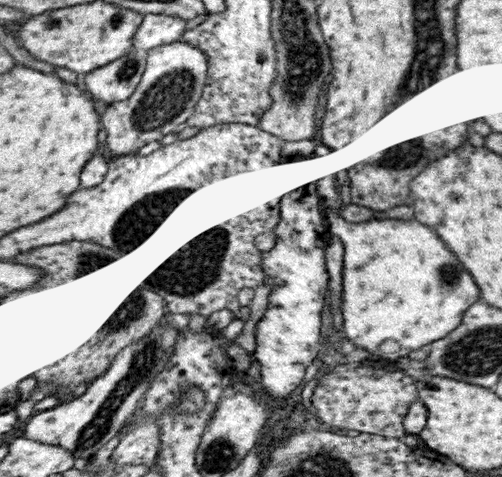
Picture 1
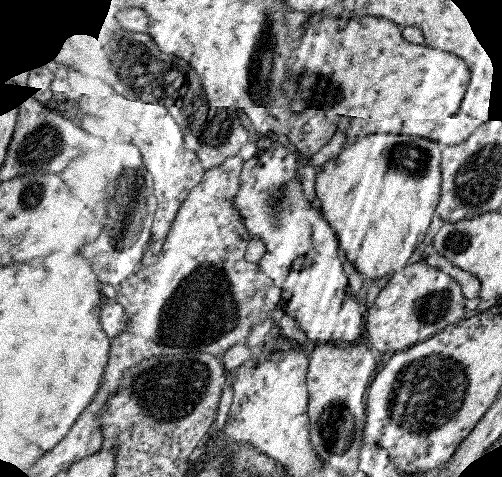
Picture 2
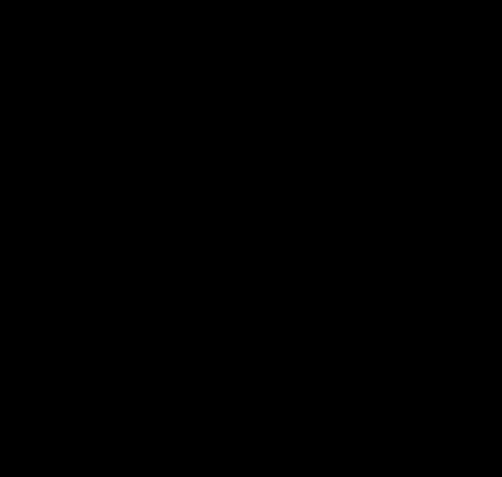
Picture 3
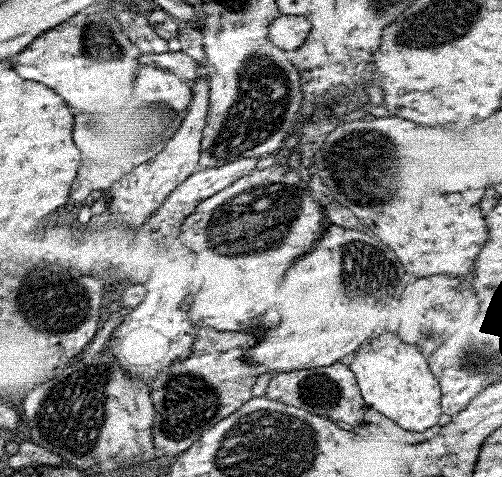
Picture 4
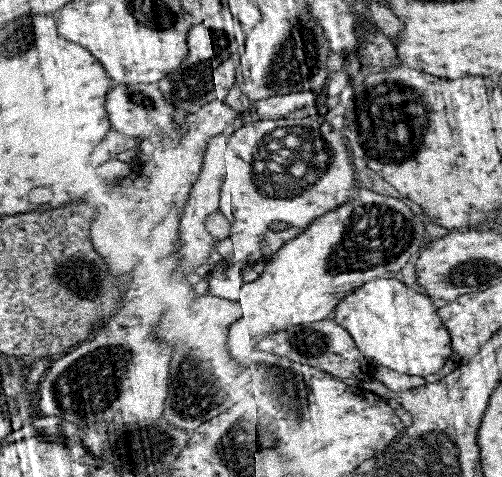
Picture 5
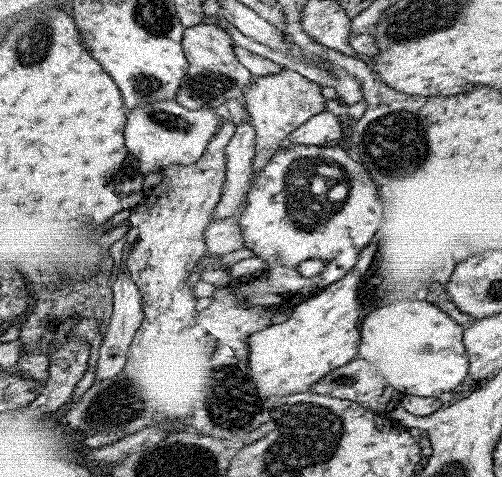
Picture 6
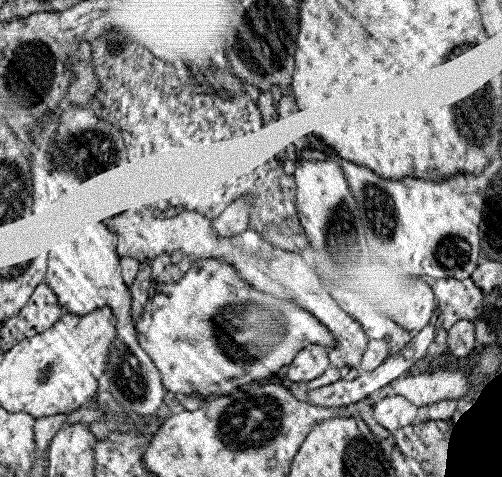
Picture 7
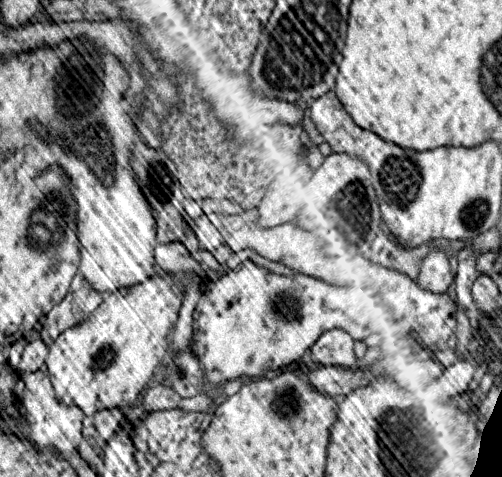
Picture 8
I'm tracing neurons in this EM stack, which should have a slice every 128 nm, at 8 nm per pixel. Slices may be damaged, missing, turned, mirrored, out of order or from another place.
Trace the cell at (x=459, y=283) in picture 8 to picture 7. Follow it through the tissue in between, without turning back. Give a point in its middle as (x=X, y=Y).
(x=458, y=299)

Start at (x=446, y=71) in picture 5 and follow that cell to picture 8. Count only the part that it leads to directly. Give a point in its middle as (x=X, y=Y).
(x=388, y=461)

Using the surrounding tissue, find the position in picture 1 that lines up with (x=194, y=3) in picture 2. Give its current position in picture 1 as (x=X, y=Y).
(x=376, y=8)

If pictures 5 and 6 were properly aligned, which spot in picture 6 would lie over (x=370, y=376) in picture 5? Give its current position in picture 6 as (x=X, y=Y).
(x=397, y=405)

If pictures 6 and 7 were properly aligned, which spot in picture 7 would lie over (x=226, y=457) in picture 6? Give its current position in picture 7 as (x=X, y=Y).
(x=25, y=121)

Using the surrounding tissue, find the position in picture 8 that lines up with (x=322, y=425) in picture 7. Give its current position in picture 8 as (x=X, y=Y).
(x=357, y=412)

